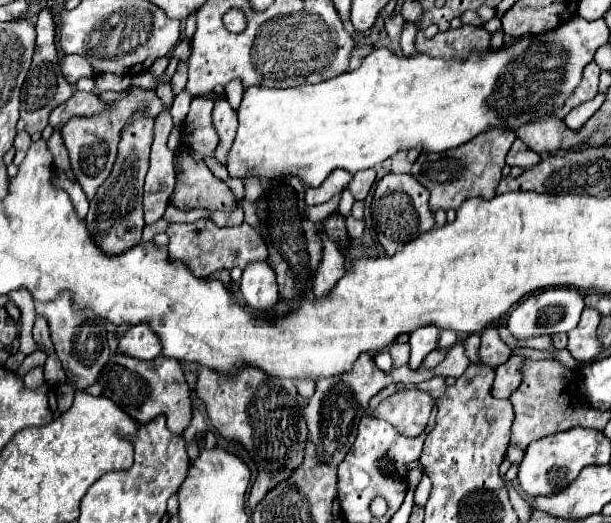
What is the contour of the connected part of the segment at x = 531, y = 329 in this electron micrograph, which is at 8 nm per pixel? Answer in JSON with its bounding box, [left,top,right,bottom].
[508,288,584,340]

